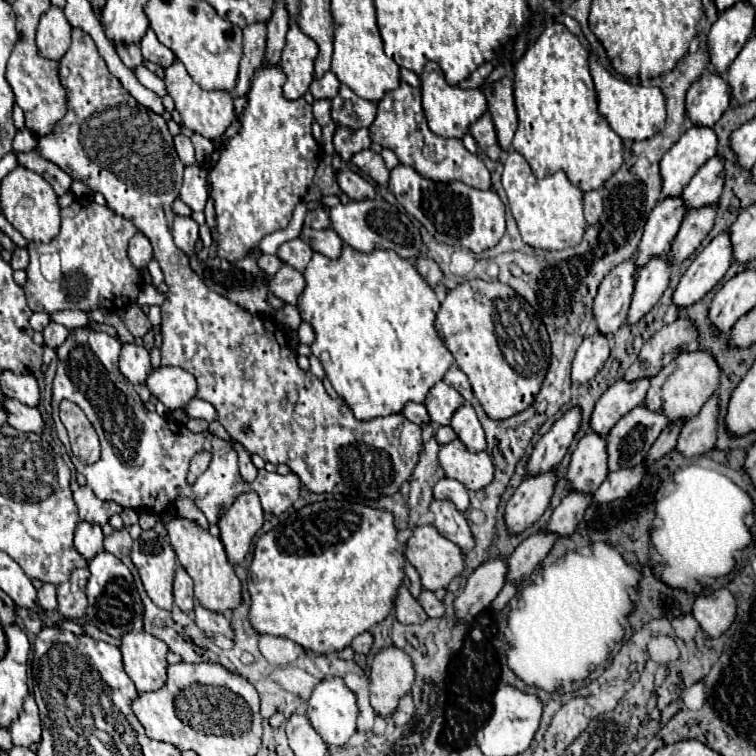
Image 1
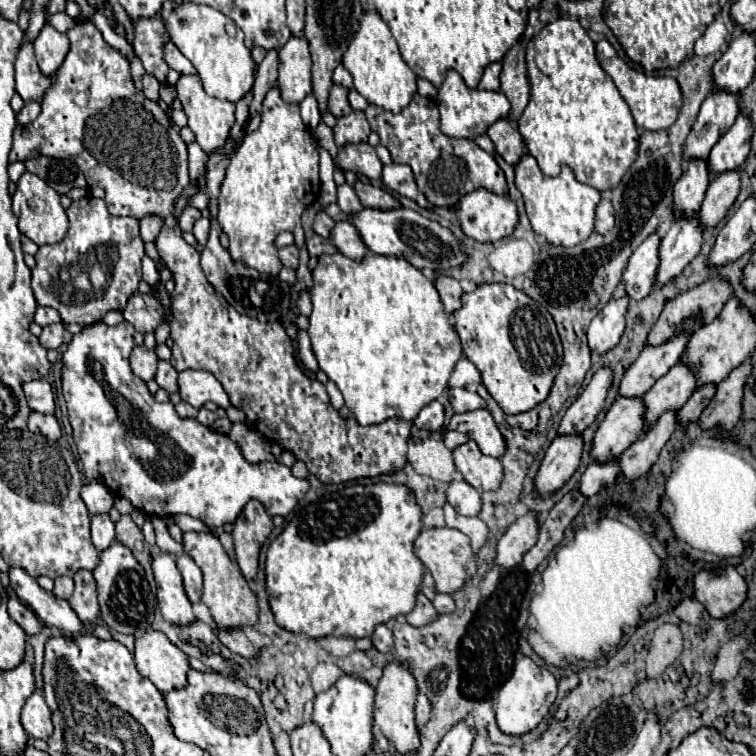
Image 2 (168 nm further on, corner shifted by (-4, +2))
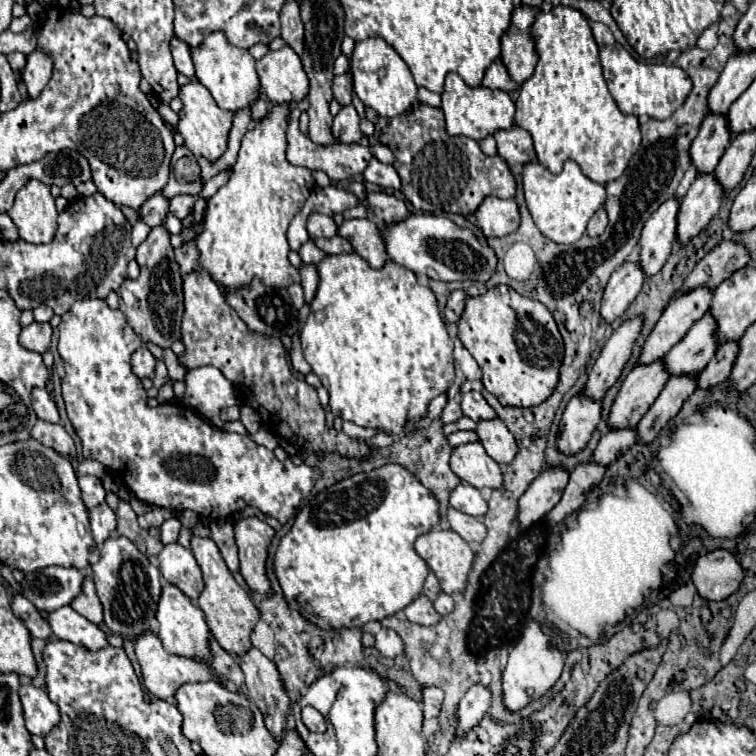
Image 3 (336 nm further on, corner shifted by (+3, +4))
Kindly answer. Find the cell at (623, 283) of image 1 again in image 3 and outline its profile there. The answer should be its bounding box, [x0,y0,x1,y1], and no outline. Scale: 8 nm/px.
[639,196,681,276]

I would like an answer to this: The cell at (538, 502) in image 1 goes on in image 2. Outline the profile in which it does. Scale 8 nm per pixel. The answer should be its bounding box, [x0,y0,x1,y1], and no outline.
[534,436,580,498]

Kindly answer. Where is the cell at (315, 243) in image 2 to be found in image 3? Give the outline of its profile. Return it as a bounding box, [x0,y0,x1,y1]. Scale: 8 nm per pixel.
[313,236,353,254]

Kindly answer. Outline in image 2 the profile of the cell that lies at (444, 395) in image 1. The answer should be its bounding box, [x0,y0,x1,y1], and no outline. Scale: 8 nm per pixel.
[448,388,486,412]

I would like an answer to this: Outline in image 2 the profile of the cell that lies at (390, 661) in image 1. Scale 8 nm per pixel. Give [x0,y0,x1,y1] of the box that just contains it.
[374,662,418,754]

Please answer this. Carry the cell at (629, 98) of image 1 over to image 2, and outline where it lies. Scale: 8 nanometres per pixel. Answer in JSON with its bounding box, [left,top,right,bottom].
[596,40,682,130]

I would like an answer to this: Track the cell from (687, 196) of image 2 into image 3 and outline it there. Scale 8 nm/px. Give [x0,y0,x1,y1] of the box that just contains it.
[691,112,731,172]

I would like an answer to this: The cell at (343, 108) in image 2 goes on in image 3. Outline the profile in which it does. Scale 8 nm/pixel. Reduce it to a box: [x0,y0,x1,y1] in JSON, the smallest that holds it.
[333,74,353,106]

